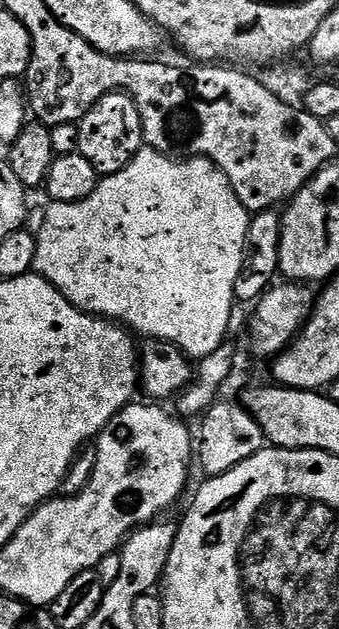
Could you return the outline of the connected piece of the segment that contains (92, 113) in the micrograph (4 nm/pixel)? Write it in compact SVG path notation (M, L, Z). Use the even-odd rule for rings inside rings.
M111 91L102 97L81 118L78 124L78 153L94 165L97 176L113 175L145 146L144 122L140 107L126 91Z

